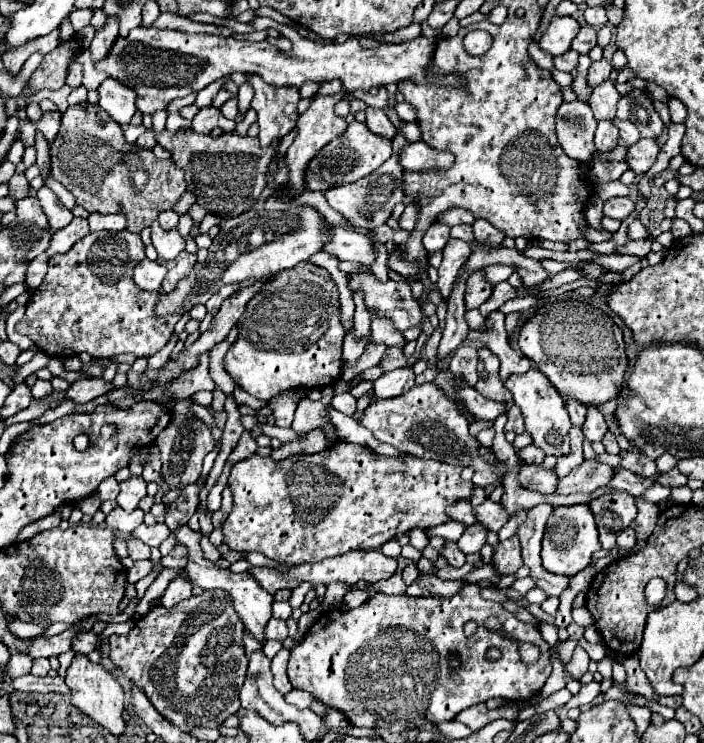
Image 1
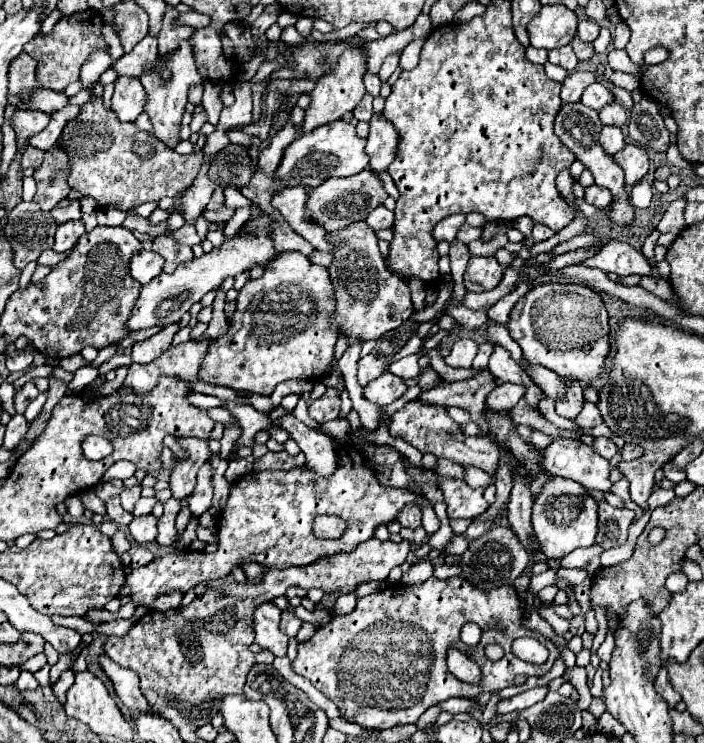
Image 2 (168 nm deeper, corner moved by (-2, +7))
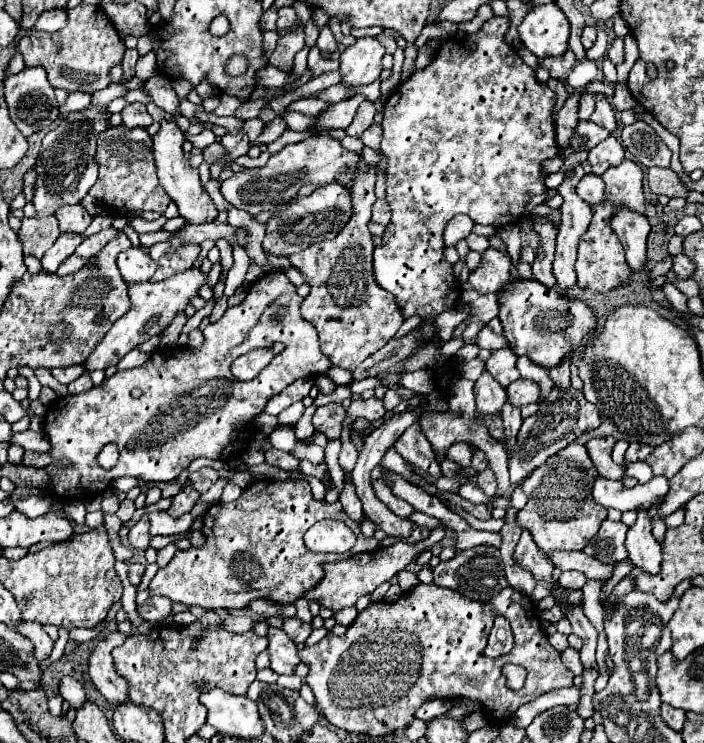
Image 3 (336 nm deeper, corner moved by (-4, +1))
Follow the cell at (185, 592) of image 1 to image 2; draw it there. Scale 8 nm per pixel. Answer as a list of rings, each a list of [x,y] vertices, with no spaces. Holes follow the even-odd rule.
[[[173,591],[173,593],[161,595],[161,599],[157,599],[157,603],[155,603],[151,609],[157,609],[157,611],[177,609],[177,607],[181,605],[181,599],[183,599],[183,593],[181,593],[181,591]]]

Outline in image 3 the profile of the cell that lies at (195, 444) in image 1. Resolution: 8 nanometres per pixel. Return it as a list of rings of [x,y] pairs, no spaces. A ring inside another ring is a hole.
[[[187,486],[187,489],[183,493],[179,493],[177,497],[173,497],[173,505],[169,507],[169,515],[171,517],[181,517],[185,513],[189,513],[193,509],[193,505],[199,501],[199,492],[196,491],[193,487]]]

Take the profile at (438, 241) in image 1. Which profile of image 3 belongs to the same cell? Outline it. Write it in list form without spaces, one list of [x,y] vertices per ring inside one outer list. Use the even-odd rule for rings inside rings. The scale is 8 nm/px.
[[[455,215],[445,227],[445,245],[455,245],[459,239],[465,239],[473,225],[475,223],[467,215]]]

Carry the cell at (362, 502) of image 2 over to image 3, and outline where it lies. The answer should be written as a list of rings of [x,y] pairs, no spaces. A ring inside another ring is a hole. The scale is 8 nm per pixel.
[[[303,479],[291,481],[257,481],[233,503],[217,501],[203,515],[203,547],[177,551],[167,567],[153,577],[151,595],[163,595],[171,601],[195,605],[201,609],[245,609],[253,599],[275,603],[295,603],[323,579],[325,561],[349,559],[357,553],[371,553],[369,539],[363,537],[359,525],[341,509],[339,501],[327,505],[315,501],[311,487]],[[325,517],[343,521],[357,537],[357,543],[345,555],[325,555],[305,549],[305,531]]]

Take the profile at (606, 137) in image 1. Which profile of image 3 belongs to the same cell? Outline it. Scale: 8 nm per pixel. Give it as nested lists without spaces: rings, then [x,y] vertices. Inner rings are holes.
[[[609,135],[605,141],[601,141],[597,147],[589,151],[589,161],[595,175],[603,175],[609,167],[615,167],[623,161],[625,149],[621,147],[619,139]]]

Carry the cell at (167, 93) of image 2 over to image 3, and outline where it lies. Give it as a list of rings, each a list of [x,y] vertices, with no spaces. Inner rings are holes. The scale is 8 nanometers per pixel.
[[[163,121],[159,133],[153,137],[153,153],[155,153],[155,165],[157,165],[157,175],[159,175],[159,183],[163,185],[163,189],[167,191],[167,195],[171,197],[171,201],[177,205],[179,215],[193,225],[199,223],[209,223],[217,219],[217,209],[213,205],[213,199],[209,197],[209,193],[205,193],[205,189],[201,187],[199,181],[199,171],[195,167],[191,167],[189,159],[183,157],[183,145],[185,135],[183,131],[179,131],[179,127],[175,125],[175,121]]]

